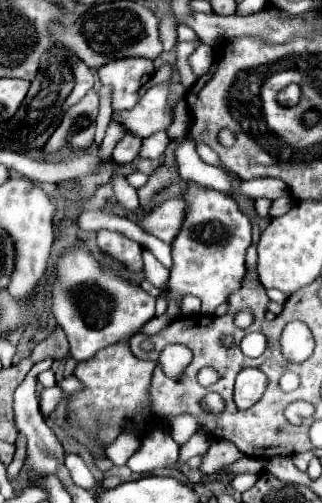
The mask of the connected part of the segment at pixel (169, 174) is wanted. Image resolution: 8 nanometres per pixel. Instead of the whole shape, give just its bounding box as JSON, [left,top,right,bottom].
[138,165,178,207]

